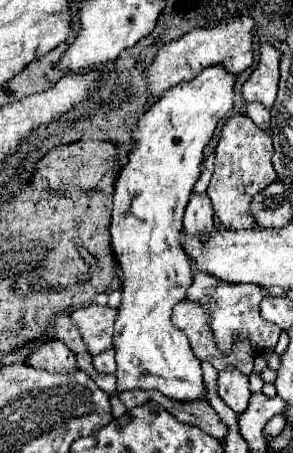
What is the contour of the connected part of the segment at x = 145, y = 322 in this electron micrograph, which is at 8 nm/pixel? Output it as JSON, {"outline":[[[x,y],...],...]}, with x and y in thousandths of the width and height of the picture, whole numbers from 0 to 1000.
{"outline":[[[706,148],[652,179],[611,183],[556,205],[556,214],[474,263],[454,280],[454,329],[433,342],[433,364],[413,373],[392,430],[386,430],[386,479],[379,479],[379,545],[399,581],[420,598],[420,660],[399,682],[386,770],[399,779],[399,868],[440,859],[536,859],[563,876],[611,885],[659,885],[693,876],[693,832],[679,792],[645,766],[625,731],[604,731],[584,713],[584,682],[659,625],[652,581],[611,536],[625,506],[625,470],[652,439],[659,408],[679,395],[679,369],[693,355],[693,329],[727,302],[727,289],[761,254],[795,236],[795,183],[802,170],[761,148]]]}

